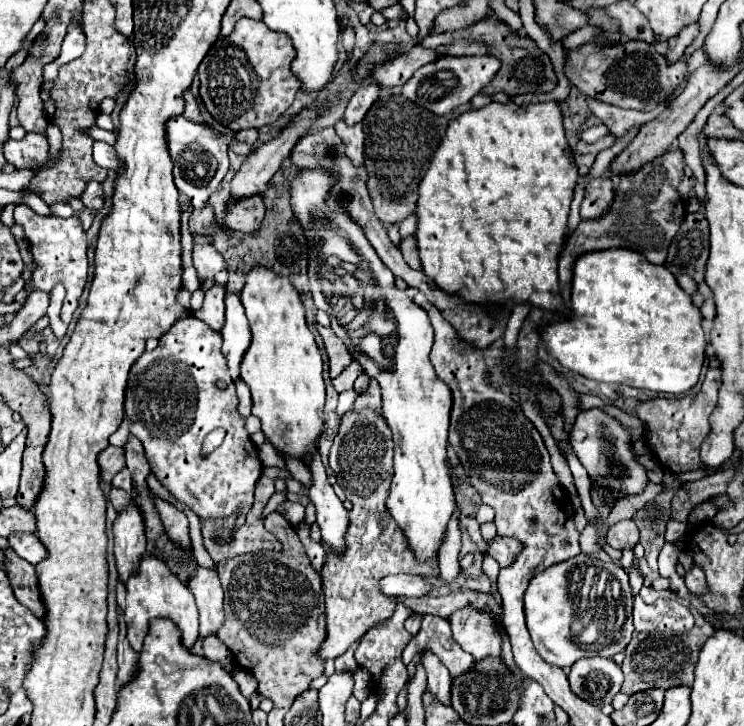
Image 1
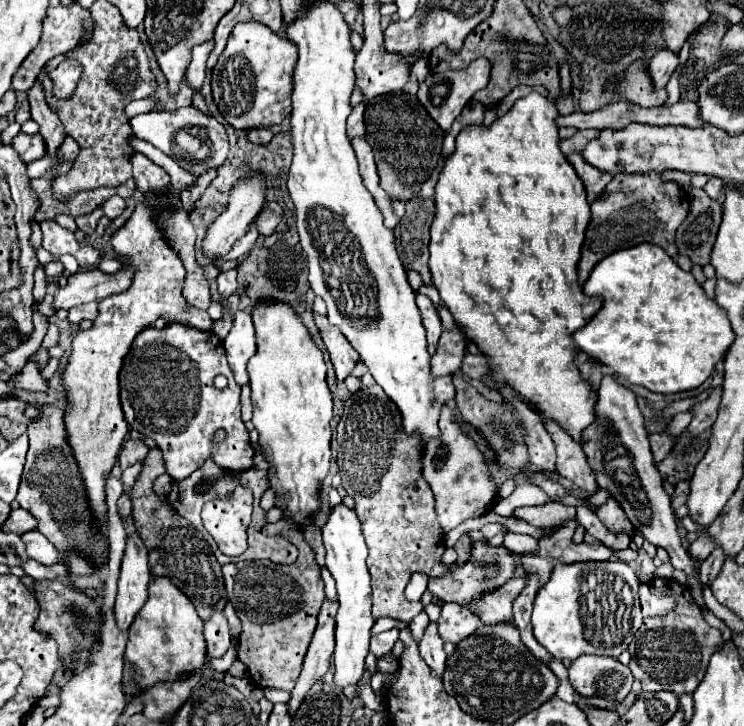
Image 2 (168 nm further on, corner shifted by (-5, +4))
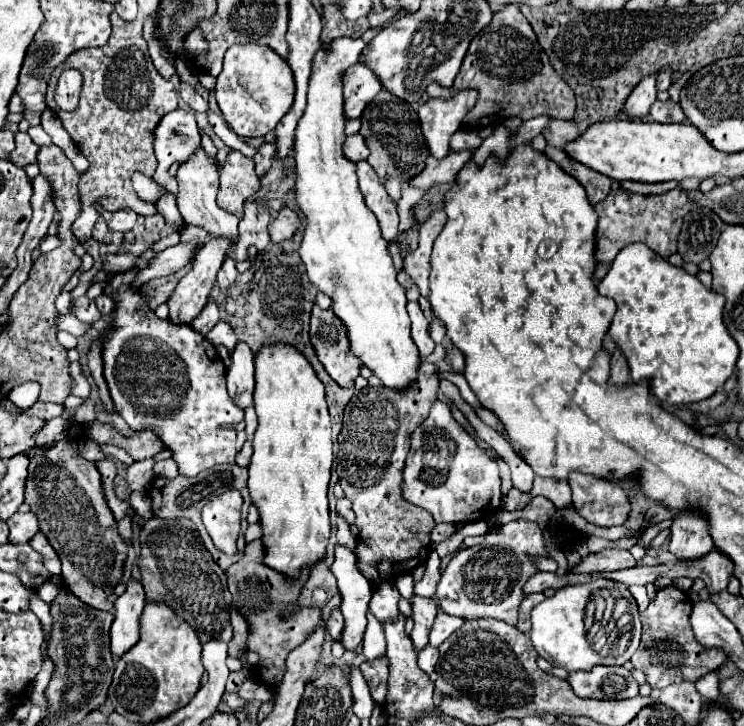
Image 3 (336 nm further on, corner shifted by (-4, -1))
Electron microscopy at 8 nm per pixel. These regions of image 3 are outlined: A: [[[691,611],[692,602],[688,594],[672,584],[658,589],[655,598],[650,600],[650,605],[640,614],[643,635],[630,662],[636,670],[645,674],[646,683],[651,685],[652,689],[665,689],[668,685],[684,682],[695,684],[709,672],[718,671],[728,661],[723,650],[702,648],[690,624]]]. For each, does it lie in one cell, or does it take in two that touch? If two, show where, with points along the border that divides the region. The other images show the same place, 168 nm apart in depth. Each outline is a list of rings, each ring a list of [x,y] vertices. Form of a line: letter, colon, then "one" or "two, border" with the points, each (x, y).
A: one

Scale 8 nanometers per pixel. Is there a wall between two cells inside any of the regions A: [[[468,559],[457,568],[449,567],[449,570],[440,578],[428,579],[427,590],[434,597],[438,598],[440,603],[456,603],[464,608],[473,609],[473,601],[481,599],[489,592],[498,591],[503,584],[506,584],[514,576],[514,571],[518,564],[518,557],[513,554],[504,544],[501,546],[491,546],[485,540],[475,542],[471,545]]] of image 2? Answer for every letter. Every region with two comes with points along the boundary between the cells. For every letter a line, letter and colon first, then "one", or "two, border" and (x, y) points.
A: one

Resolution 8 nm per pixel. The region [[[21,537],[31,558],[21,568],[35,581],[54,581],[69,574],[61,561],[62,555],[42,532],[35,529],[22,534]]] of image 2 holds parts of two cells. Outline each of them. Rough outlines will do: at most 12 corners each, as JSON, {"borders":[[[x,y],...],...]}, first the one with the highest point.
{"borders":[[[37,529],[22,534],[31,560],[61,562],[54,544]],[[30,559],[23,568],[35,581],[69,574],[63,561],[48,567]]]}

